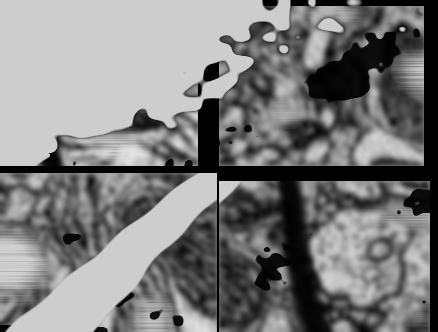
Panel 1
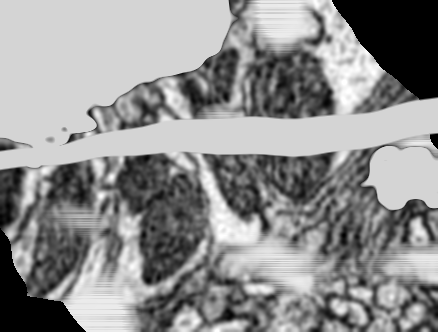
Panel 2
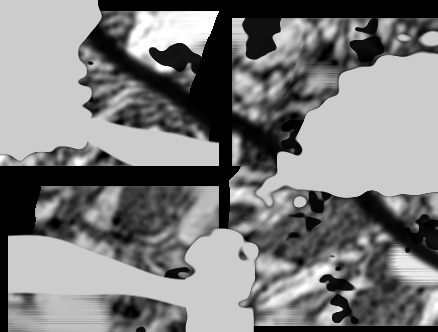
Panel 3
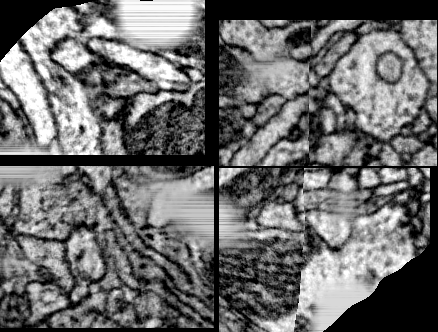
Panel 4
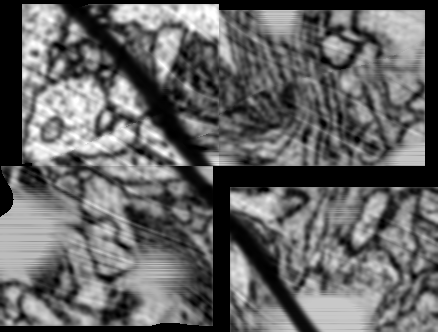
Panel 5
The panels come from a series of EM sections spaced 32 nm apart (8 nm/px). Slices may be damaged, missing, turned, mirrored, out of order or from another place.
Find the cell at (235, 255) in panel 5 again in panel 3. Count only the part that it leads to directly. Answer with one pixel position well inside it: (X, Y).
(276, 294)

